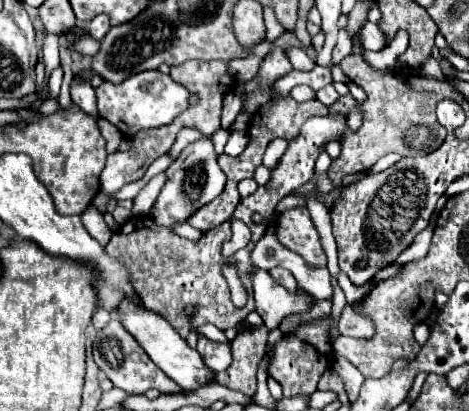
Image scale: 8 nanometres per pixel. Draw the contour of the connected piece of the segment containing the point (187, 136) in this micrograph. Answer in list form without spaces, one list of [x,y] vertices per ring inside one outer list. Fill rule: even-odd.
[[[183,129],[179,135],[177,135],[177,141],[173,143],[173,149],[169,151],[169,157],[177,157],[189,143],[193,143],[193,141],[197,141],[197,139],[201,139],[203,135],[197,131],[197,129]]]

